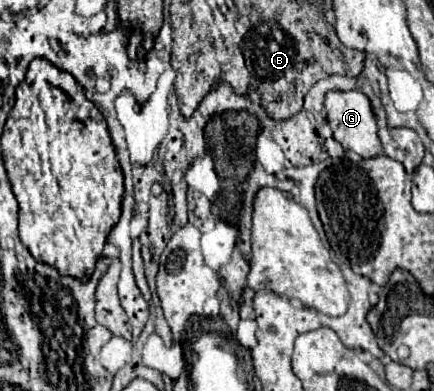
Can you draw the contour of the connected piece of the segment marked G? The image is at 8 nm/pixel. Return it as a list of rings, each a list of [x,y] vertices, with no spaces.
[[[354,89],[354,91],[330,91],[326,95],[324,107],[326,107],[326,121],[332,129],[332,135],[344,149],[354,151],[364,159],[376,157],[382,153],[382,145],[380,145],[380,139],[376,133],[378,131],[376,119],[374,119],[370,101],[362,91],[358,91],[358,89]]]

